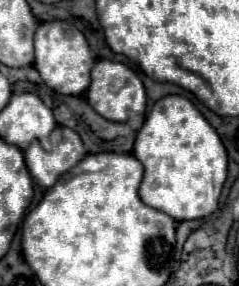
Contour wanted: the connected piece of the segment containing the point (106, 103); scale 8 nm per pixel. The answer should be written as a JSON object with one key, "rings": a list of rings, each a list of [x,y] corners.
{"rings":[[[97,60],[91,70],[91,86],[87,90],[89,106],[111,122],[125,122],[131,114],[145,112],[145,88],[139,76],[125,64],[113,60]]]}

